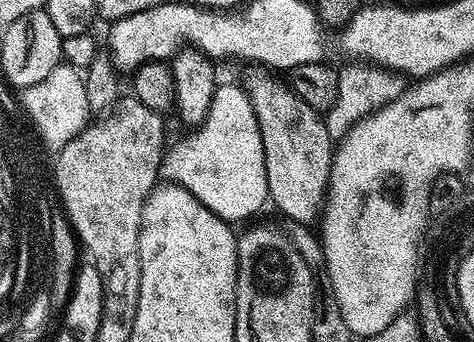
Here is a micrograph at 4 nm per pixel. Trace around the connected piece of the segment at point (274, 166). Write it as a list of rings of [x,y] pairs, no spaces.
[[[267,74],[271,76],[255,76],[251,80],[251,84],[249,83],[249,95],[251,97],[251,105],[253,106],[255,113],[257,114],[257,118],[259,119],[259,129],[261,130],[261,138],[263,139],[263,149],[265,150],[265,178],[267,179],[267,194],[270,200],[270,203],[273,205],[276,204],[277,207],[280,208],[281,211],[284,212],[285,215],[288,216],[289,219],[291,219],[291,222],[294,222],[295,224],[306,224],[308,226],[314,225],[314,220],[317,219],[317,221],[324,215],[325,212],[325,205],[327,204],[329,200],[329,185],[331,183],[331,161],[333,159],[333,141],[331,139],[331,135],[329,134],[329,130],[327,129],[327,122],[326,119],[317,111],[313,110],[313,106],[309,106],[305,102],[301,102],[301,98],[297,98],[297,94],[292,91],[290,85],[288,83],[283,82],[281,84],[277,77],[278,75],[275,74]]]

